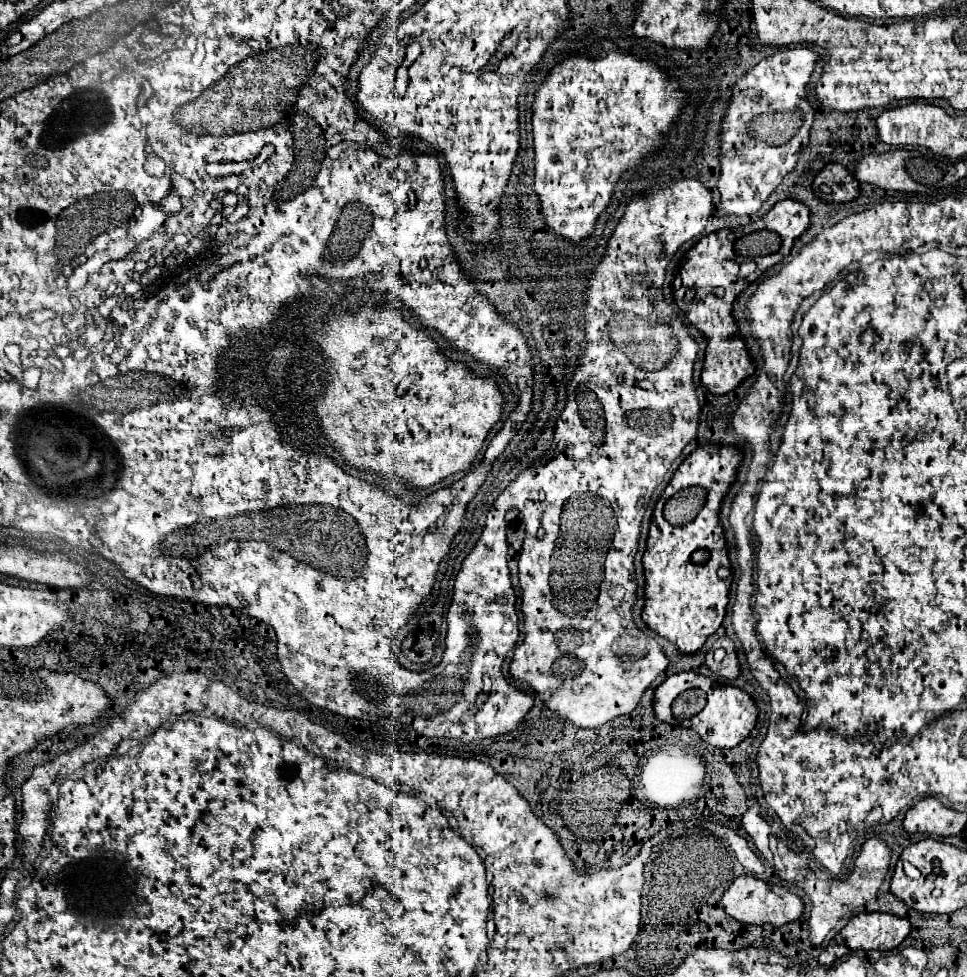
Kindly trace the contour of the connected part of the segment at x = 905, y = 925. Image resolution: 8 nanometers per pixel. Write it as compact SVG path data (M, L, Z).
M858 914L840 936L852 950L894 950L910 932L910 922L894 914Z

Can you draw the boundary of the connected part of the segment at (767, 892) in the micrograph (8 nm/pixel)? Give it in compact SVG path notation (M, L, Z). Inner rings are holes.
M738 876L722 894L722 906L726 910L728 916L732 916L734 920L742 922L742 924L772 924L772 926L782 926L788 922L794 922L800 918L804 904L802 900L788 892L782 886L772 886L760 878L754 876Z

